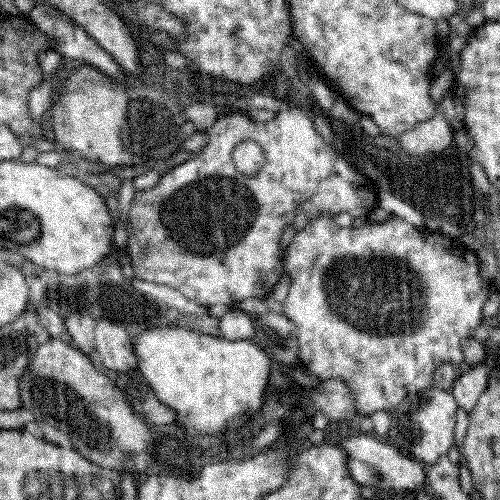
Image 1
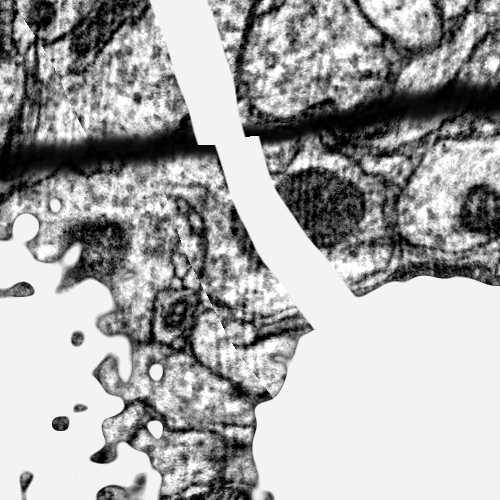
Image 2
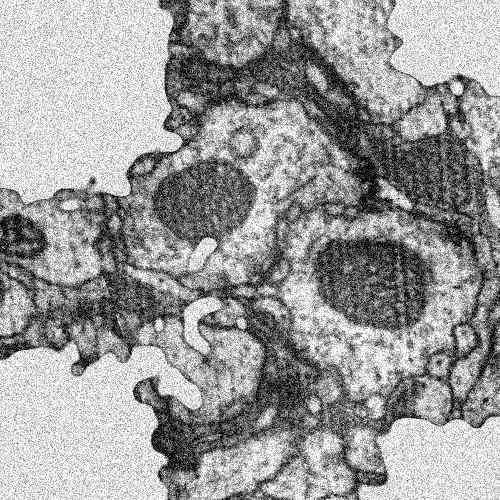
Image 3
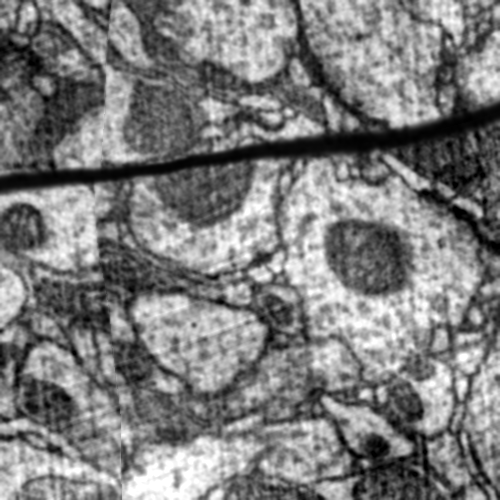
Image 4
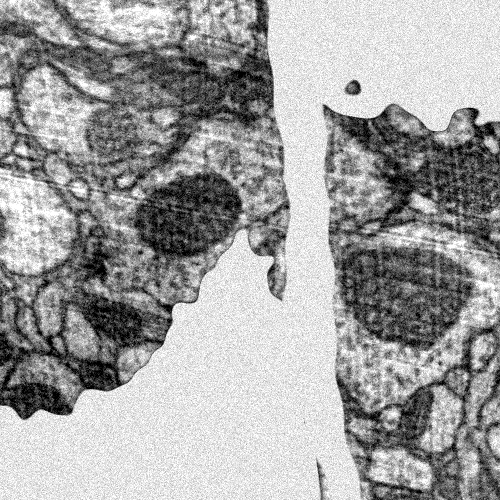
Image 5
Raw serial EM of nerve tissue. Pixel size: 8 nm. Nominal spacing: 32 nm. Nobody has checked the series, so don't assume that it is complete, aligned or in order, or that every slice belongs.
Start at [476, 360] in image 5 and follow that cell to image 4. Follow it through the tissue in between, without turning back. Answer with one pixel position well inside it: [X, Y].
[475, 317]

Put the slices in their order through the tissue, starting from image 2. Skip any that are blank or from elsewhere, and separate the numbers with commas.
2, 4, 1, 3, 5

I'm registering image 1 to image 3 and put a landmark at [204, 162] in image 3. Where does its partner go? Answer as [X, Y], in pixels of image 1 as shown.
[208, 176]

